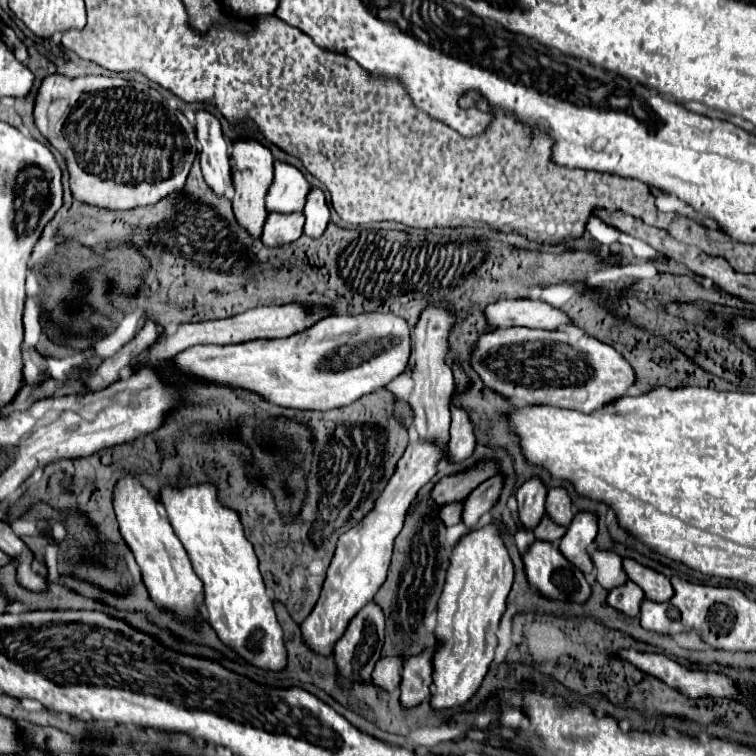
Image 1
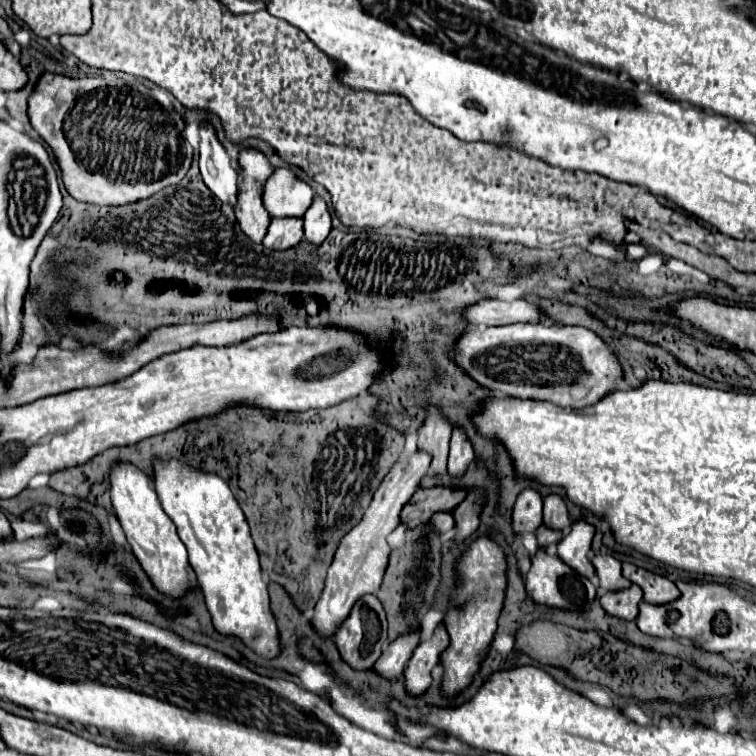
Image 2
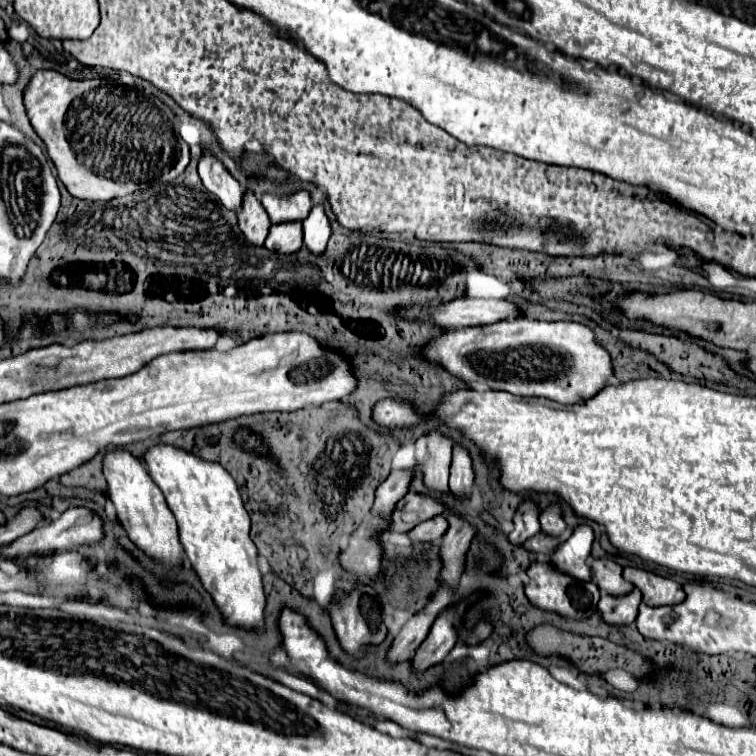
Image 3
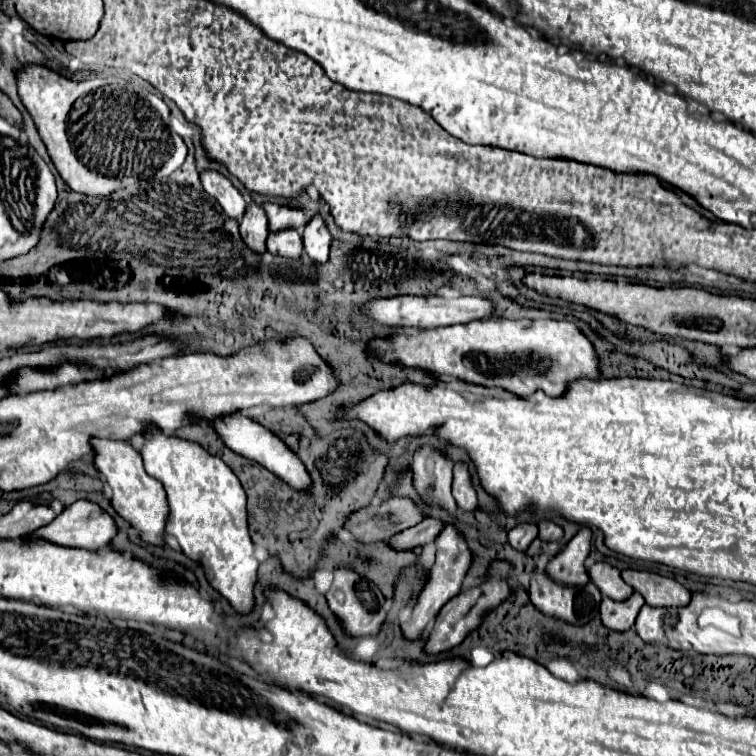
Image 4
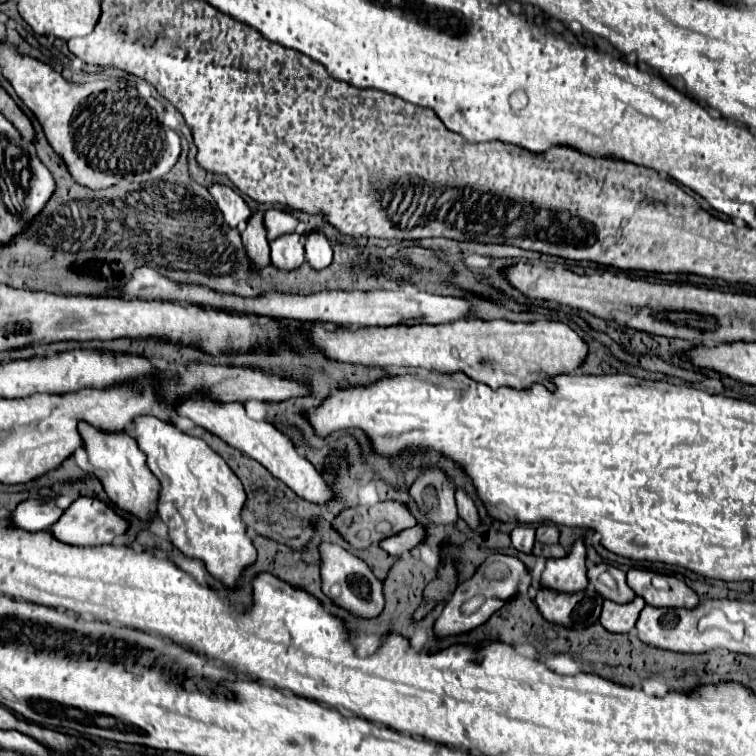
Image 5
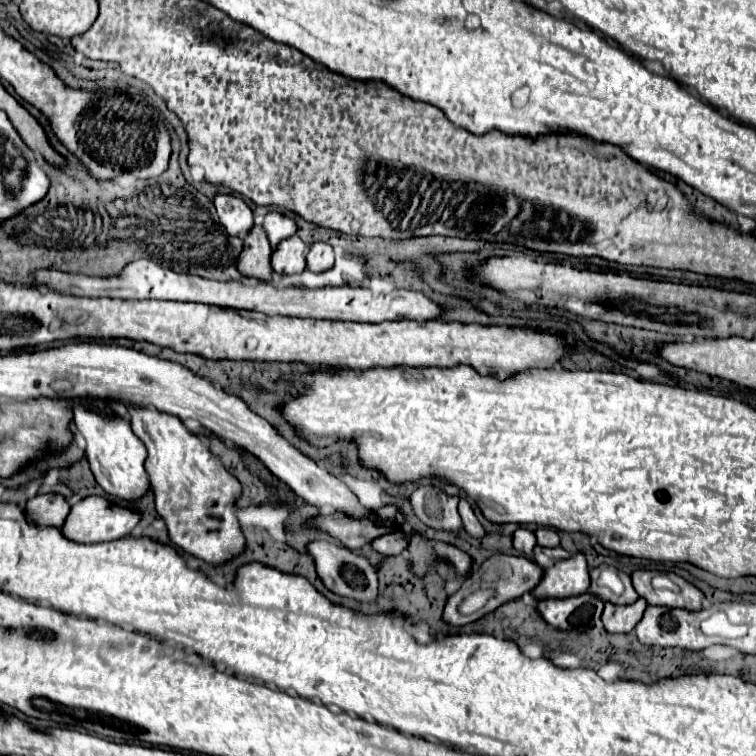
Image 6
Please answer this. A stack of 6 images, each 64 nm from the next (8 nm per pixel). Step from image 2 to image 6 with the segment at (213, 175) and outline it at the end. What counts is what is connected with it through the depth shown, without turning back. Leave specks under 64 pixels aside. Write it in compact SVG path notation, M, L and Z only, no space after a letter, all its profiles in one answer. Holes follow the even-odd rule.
M218 194L214 198L214 206L218 212L220 224L226 228L230 236L246 236L252 230L254 214L244 200Z

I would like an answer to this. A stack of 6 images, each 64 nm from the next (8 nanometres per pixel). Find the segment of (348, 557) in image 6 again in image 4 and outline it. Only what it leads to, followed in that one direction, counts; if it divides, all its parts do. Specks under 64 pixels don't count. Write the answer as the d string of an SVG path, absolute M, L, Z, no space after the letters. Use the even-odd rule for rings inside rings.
M336 566L334 568L334 580L330 590L326 592L326 600L330 610L342 620L344 628L352 636L366 636L366 634L376 634L380 624L386 620L386 598L380 592L380 588L368 580L366 576L358 574L356 570L348 566Z

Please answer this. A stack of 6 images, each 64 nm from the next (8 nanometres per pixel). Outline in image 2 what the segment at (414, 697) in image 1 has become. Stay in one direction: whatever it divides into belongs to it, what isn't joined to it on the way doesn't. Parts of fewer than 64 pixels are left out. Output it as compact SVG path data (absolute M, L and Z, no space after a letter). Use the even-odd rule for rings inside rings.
M440 622L432 634L430 640L424 640L418 644L418 648L414 650L406 670L404 670L404 678L406 678L406 688L410 694L418 696L422 694L430 682L432 682L432 668L440 662L442 652L448 648L450 644L450 636L446 632L444 622Z

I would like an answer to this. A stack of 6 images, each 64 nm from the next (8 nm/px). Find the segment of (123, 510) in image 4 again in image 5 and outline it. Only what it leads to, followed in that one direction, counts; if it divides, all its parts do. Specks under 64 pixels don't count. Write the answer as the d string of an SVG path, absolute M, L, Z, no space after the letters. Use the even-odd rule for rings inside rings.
M84 420L78 424L78 432L84 440L90 464L96 470L104 472L100 482L102 482L108 498L114 504L118 504L122 510L128 510L142 520L148 520L152 516L152 512L156 512L156 498L158 498L160 486L158 486L156 478L152 476L152 472L148 470L146 454L138 448L138 442L126 430L104 434L104 430L98 430L96 426L92 426Z

